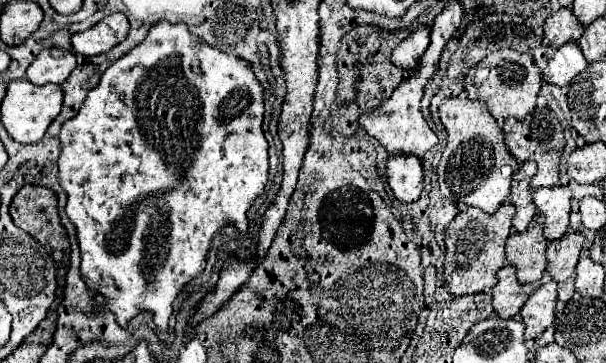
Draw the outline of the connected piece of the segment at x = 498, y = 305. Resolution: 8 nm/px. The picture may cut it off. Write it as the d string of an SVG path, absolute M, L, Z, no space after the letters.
M505 266L499 270L499 282L491 290L493 308L501 318L513 318L519 314L529 294L523 290L523 284L515 276L515 266Z

